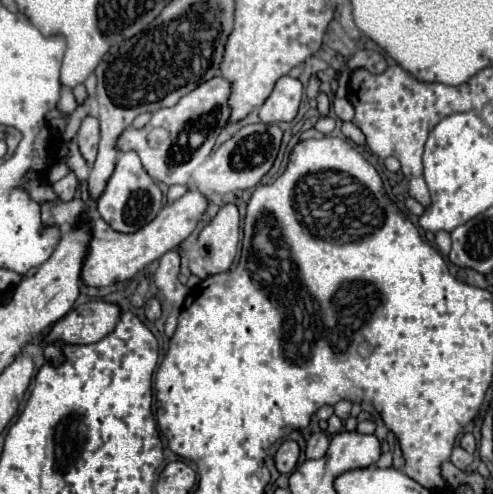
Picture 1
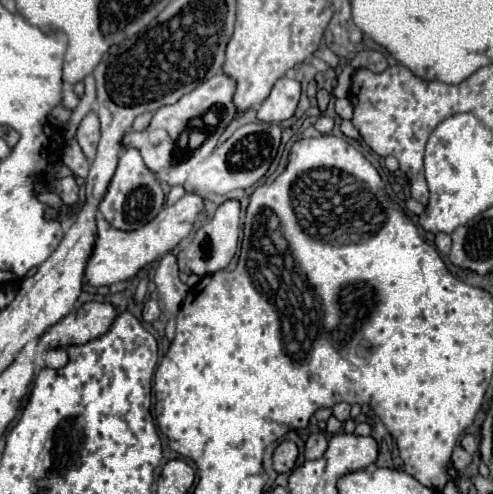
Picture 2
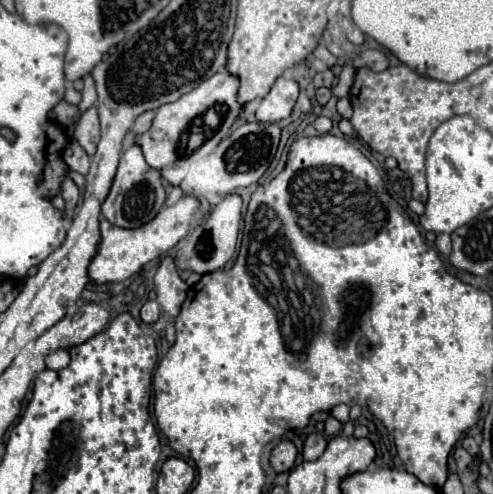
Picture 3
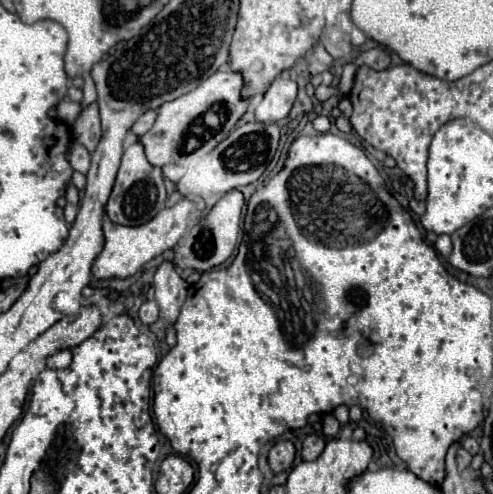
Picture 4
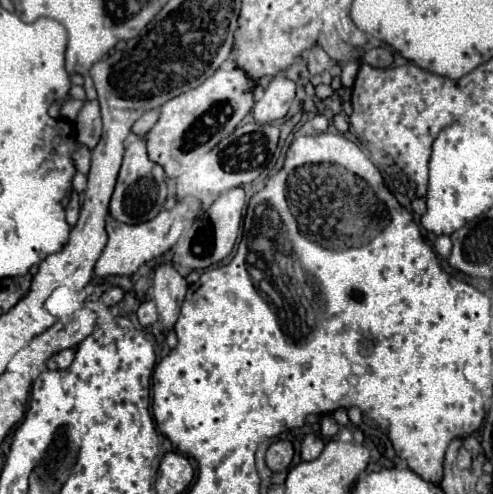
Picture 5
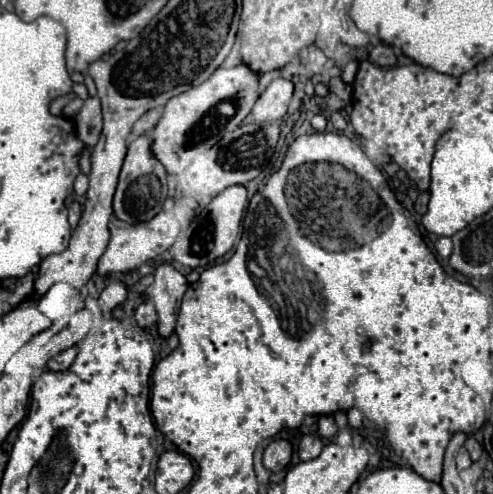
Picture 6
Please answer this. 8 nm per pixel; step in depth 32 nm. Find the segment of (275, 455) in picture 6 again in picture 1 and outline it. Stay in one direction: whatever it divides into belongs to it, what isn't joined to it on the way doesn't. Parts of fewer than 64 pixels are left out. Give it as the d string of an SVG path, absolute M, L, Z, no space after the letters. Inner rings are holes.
M294 440L282 442L282 446L276 450L276 456L274 456L276 470L282 472L282 474L292 472L296 462L298 462L298 456L300 456L300 448L298 448L298 444Z

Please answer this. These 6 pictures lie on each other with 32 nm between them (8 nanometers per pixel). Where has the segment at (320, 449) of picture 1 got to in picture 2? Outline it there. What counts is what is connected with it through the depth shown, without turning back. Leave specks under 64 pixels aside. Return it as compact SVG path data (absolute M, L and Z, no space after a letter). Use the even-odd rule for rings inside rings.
M310 434L310 438L306 440L306 448L304 448L304 456L306 460L316 460L326 452L328 446L328 438L324 434Z

